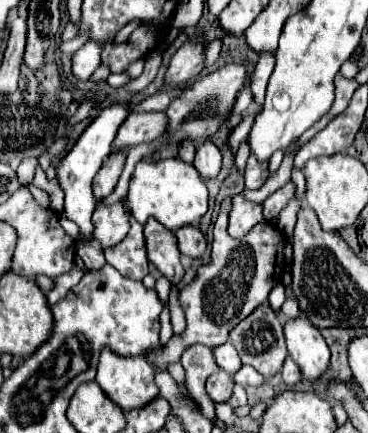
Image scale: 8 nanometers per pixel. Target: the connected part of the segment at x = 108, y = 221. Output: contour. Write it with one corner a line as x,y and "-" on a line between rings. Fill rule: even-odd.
103,201
97,203
97,209
93,213
93,235
103,249
119,243
127,235
127,229
131,227
129,217
131,211
125,207
123,201
117,201
113,205
107,205

